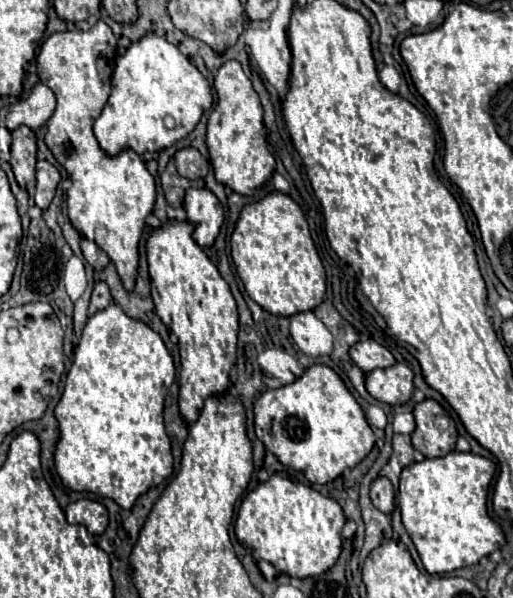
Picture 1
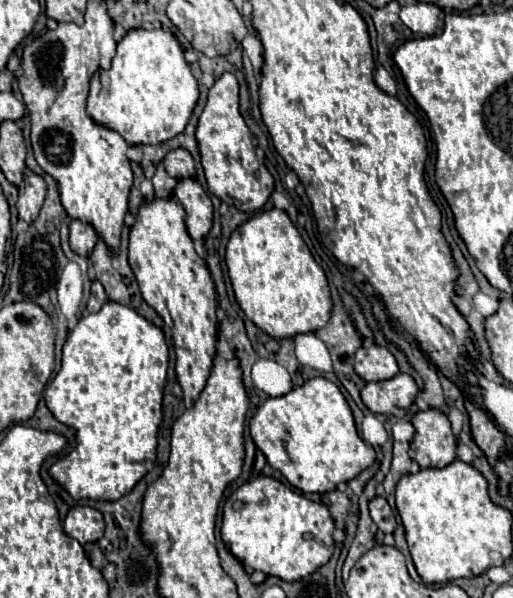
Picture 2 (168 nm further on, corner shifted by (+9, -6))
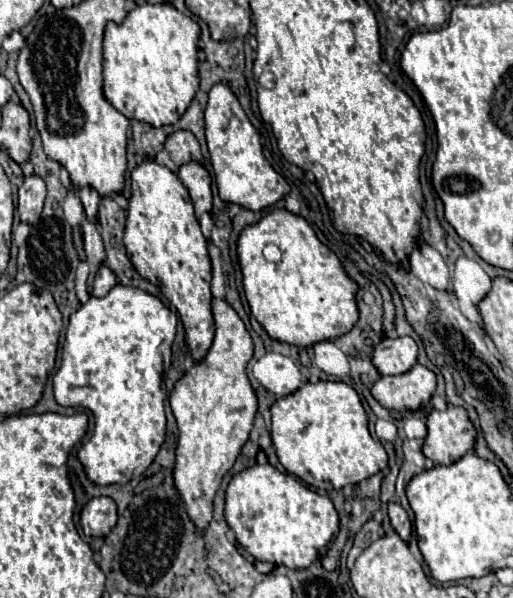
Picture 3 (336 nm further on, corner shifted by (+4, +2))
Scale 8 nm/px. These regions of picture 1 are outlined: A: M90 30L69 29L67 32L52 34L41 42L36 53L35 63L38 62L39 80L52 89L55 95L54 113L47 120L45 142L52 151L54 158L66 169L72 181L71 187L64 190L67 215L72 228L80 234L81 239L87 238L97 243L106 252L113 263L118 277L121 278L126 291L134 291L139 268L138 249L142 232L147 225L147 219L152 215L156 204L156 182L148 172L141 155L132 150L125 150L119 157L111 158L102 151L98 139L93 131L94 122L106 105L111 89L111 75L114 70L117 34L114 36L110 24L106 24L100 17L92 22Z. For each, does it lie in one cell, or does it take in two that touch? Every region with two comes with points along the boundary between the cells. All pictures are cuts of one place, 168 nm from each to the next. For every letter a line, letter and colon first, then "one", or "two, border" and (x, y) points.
A: one

